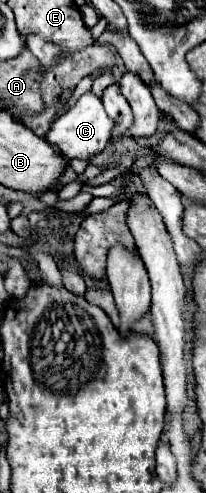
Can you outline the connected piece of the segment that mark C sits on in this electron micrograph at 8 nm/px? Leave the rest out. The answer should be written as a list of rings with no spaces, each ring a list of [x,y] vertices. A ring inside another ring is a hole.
[[[89,91],[65,115],[61,115],[53,123],[53,127],[47,133],[47,141],[59,145],[59,149],[61,149],[61,153],[65,157],[87,159],[87,157],[91,157],[91,155],[105,149],[107,141],[111,139],[113,129],[115,129],[115,121],[107,117],[107,113],[105,113],[105,109],[101,105],[101,99],[93,91]]]

